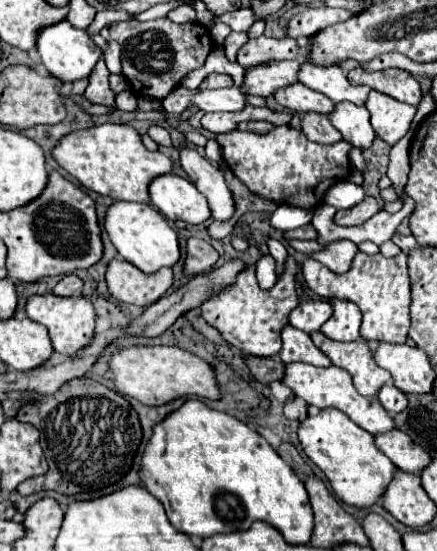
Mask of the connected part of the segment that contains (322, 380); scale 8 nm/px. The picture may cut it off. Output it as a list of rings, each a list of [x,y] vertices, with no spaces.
[[[285,364],[285,378],[281,380],[285,386],[289,386],[293,390],[295,396],[303,398],[307,404],[313,404],[317,408],[337,408],[341,412],[345,412],[357,426],[361,426],[363,430],[371,432],[371,434],[381,434],[387,430],[395,428],[393,418],[387,414],[387,410],[379,404],[377,398],[365,398],[363,394],[359,394],[351,382],[351,376],[347,370],[337,368],[337,366],[329,366],[329,368],[315,368],[309,364]]]

